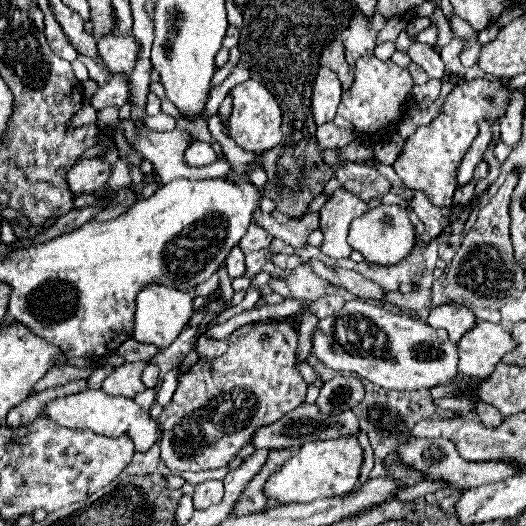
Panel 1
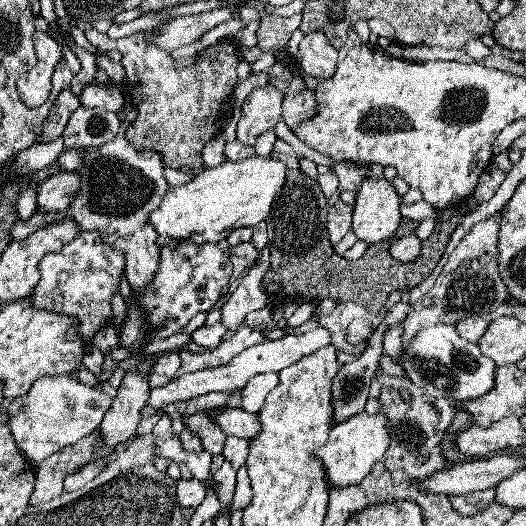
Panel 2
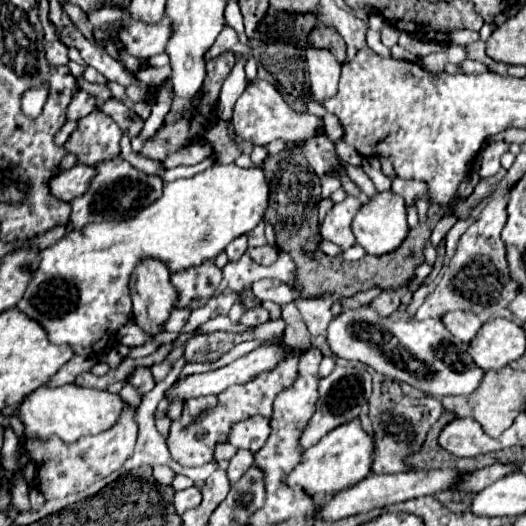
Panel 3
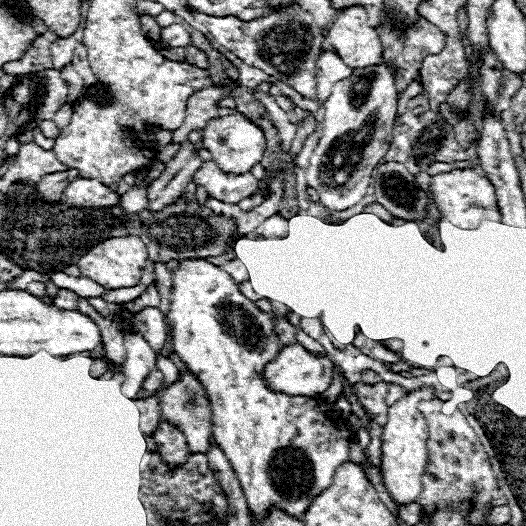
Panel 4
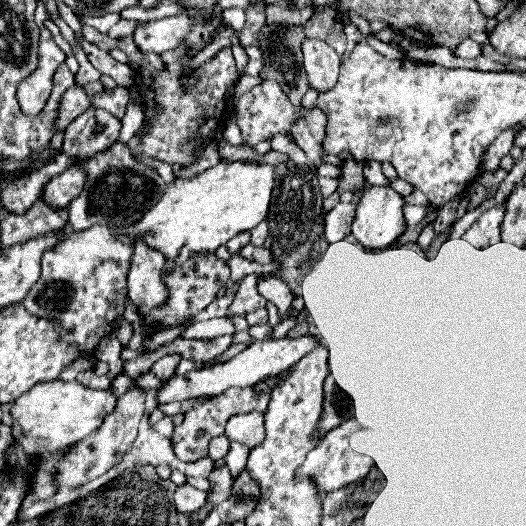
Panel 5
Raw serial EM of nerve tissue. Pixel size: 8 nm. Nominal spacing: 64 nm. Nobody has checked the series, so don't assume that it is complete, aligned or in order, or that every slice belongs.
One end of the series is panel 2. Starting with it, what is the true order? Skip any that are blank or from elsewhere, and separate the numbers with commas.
2, 5, 3, 4, 1

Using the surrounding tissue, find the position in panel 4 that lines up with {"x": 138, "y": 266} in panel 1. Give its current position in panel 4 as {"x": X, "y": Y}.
{"x": 261, "y": 388}

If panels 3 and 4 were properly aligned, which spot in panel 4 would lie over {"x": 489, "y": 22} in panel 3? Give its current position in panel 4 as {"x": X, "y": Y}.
{"x": 32, "y": 27}

